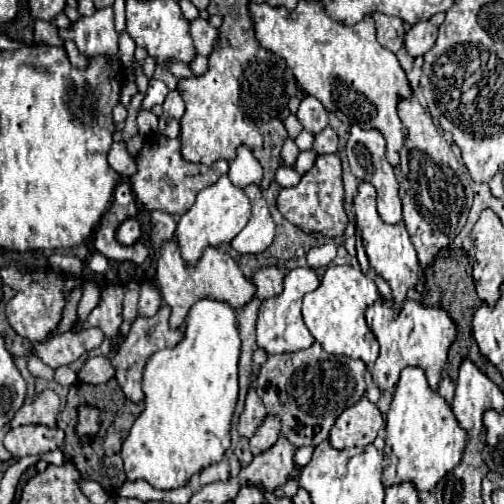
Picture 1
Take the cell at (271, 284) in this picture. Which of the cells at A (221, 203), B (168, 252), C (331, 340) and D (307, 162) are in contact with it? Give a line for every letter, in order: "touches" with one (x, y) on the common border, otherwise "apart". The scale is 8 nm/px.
A: apart
B: touches (254, 286)
C: apart
D: apart

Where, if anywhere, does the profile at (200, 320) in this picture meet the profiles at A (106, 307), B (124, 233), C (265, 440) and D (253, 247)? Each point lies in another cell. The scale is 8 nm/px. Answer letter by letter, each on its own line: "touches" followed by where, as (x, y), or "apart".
A: apart
B: apart
C: apart
D: apart

